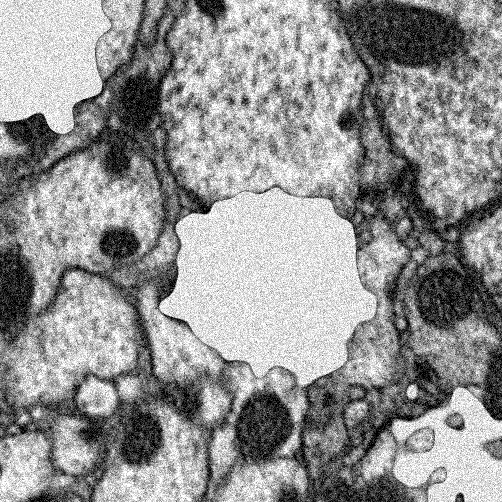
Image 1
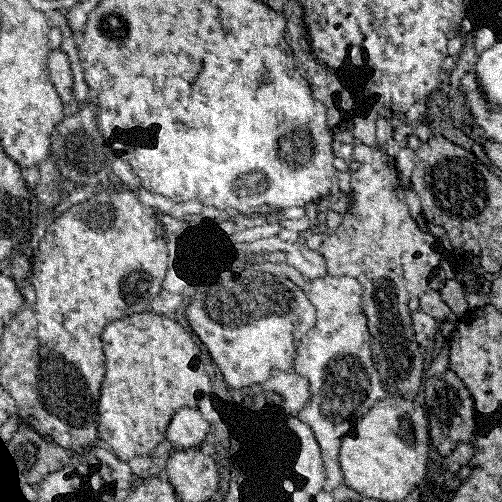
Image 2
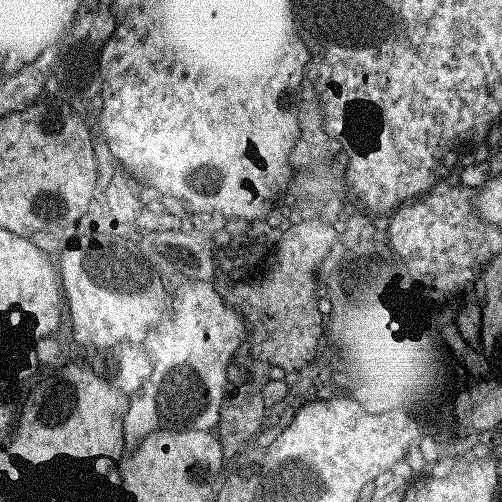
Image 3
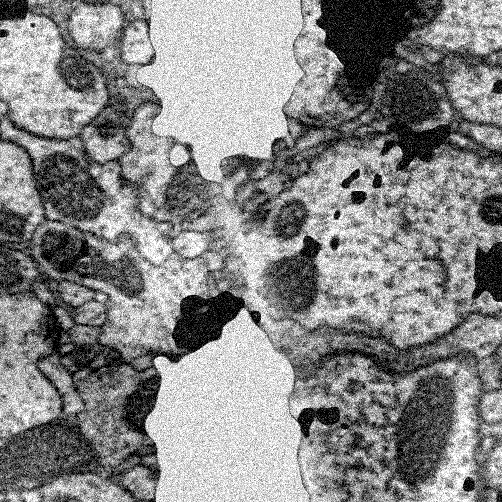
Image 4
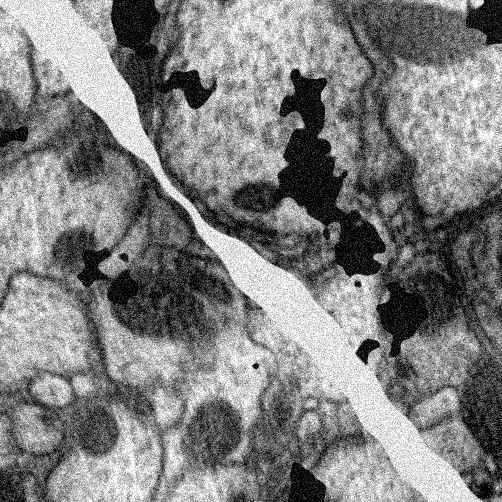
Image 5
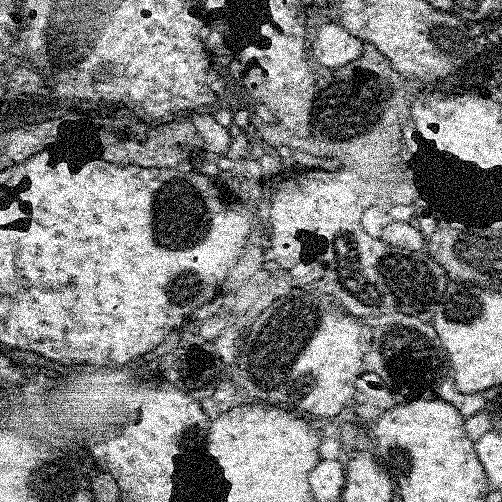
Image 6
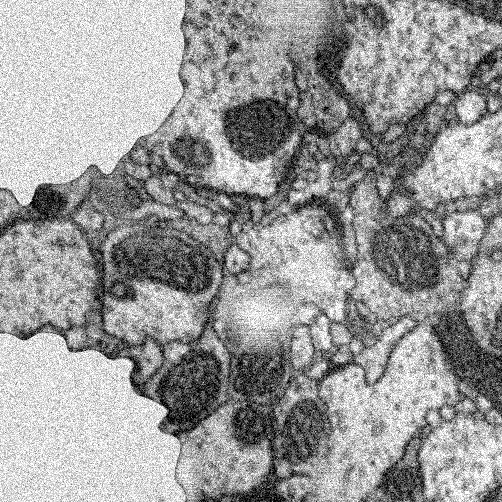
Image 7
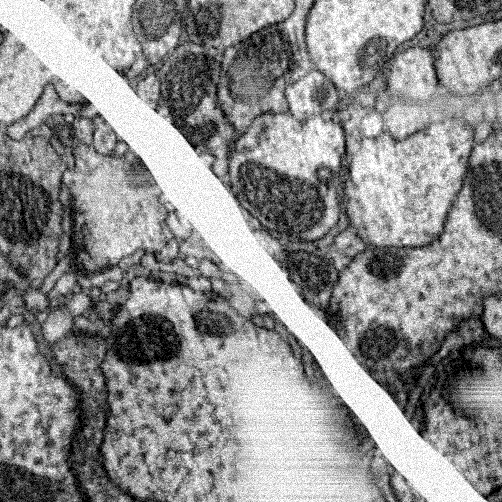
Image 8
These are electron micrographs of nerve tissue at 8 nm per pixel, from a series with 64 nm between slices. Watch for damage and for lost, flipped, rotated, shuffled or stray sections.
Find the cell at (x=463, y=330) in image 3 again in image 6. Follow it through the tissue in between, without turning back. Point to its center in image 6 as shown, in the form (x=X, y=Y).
(x=334, y=46)

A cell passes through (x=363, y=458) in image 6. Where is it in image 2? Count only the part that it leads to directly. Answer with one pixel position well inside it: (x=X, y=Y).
(x=195, y=479)

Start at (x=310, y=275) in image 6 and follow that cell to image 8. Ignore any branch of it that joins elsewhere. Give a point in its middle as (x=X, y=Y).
(x=180, y=224)

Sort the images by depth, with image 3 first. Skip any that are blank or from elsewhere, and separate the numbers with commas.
3, 1, 5, 2, 4, 8, 7, 6

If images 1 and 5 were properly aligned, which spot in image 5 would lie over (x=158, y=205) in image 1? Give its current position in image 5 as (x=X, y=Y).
(x=131, y=197)

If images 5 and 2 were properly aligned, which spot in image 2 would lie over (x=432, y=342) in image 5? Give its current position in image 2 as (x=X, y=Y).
(x=475, y=217)

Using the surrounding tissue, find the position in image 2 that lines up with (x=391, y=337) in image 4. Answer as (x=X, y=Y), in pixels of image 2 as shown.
(x=281, y=35)

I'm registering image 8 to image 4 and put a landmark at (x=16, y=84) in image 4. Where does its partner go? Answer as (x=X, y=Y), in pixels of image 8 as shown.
(x=354, y=2)

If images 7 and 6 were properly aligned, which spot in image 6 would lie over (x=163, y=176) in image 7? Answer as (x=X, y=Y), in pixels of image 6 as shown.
(x=198, y=320)

